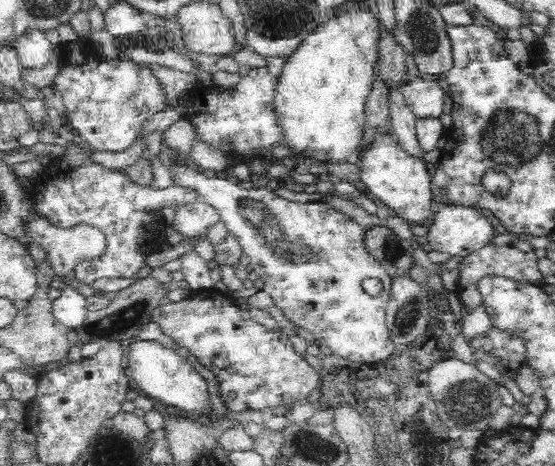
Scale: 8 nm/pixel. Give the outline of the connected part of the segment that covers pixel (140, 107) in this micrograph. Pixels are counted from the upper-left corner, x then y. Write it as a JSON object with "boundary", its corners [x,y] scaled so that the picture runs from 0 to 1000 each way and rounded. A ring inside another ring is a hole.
{"boundary":[[[139,84],[137,88],[128,88],[114,97],[108,120],[110,159],[103,159],[103,163],[97,165],[94,185],[106,193],[106,197],[112,202],[114,223],[117,223],[117,245],[121,245],[119,262],[124,262],[121,273],[139,290],[139,300],[142,307],[159,315],[166,324],[178,322],[182,326],[222,326],[222,322],[229,322],[229,318],[232,318],[243,303],[250,279],[256,275],[267,253],[270,253],[276,245],[306,230],[306,223],[299,217],[301,200],[297,200],[297,191],[292,189],[292,180],[286,176],[286,172],[276,161],[268,137],[249,137],[232,122],[216,122],[214,127],[195,129],[189,122],[182,122],[182,118],[171,114],[169,103],[171,97],[168,97],[160,84]]]}

